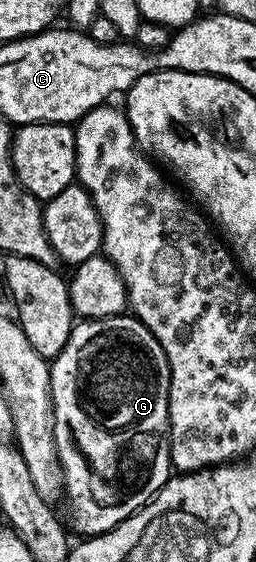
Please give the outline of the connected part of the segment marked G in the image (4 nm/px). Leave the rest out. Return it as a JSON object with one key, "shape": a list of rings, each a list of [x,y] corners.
{"shape":[[[123,313],[107,319],[84,319],[75,322],[70,331],[64,349],[50,363],[50,405],[54,416],[56,431],[56,450],[60,468],[60,483],[64,488],[64,499],[70,502],[70,519],[79,531],[79,536],[89,537],[103,535],[120,521],[124,521],[133,511],[139,511],[150,501],[155,493],[171,478],[170,466],[170,418],[168,417],[168,401],[170,400],[170,366],[168,357],[156,341],[156,337],[133,314]]]}

